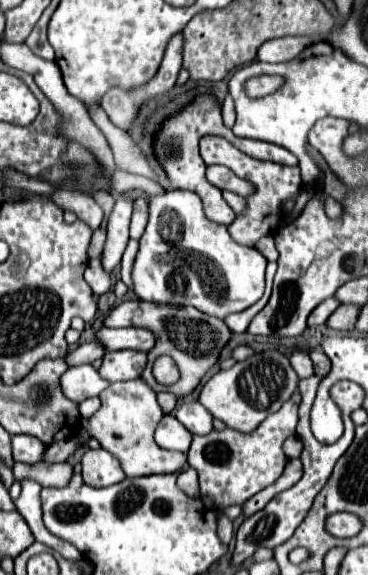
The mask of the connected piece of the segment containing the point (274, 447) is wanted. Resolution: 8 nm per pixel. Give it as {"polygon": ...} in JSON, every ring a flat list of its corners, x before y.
{"polygon":[[296,391,280,407,280,411,266,417,252,433,240,433,226,427,224,431,210,431,208,435,194,435,192,447,188,451,188,465,198,471,200,493,212,497,218,509,224,509,228,505,242,505,258,491,272,485,282,475,288,463,282,443,294,435,294,427,298,425,300,401,302,395]]}

